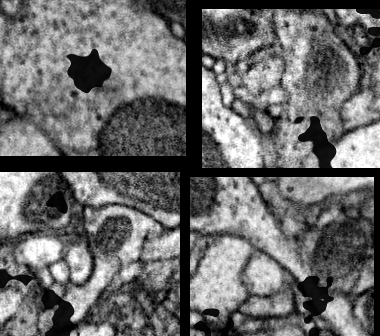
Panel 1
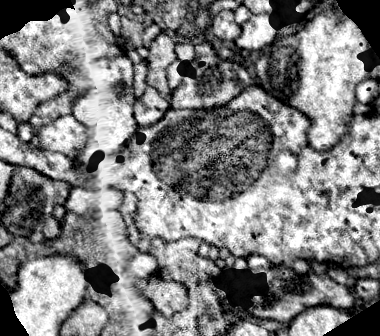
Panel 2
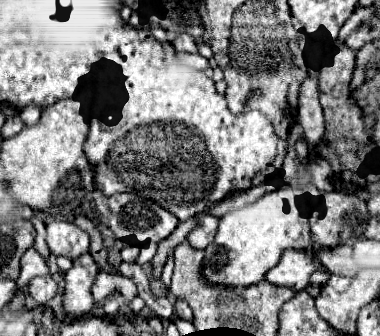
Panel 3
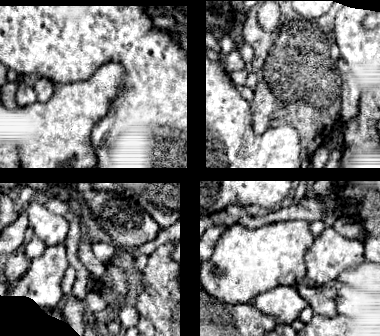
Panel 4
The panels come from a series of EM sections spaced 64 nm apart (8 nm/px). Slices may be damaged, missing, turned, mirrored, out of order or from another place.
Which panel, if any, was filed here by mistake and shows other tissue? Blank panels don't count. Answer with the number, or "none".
none

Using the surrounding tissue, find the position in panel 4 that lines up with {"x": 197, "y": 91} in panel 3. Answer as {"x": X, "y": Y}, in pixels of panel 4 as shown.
{"x": 228, "y": 95}

